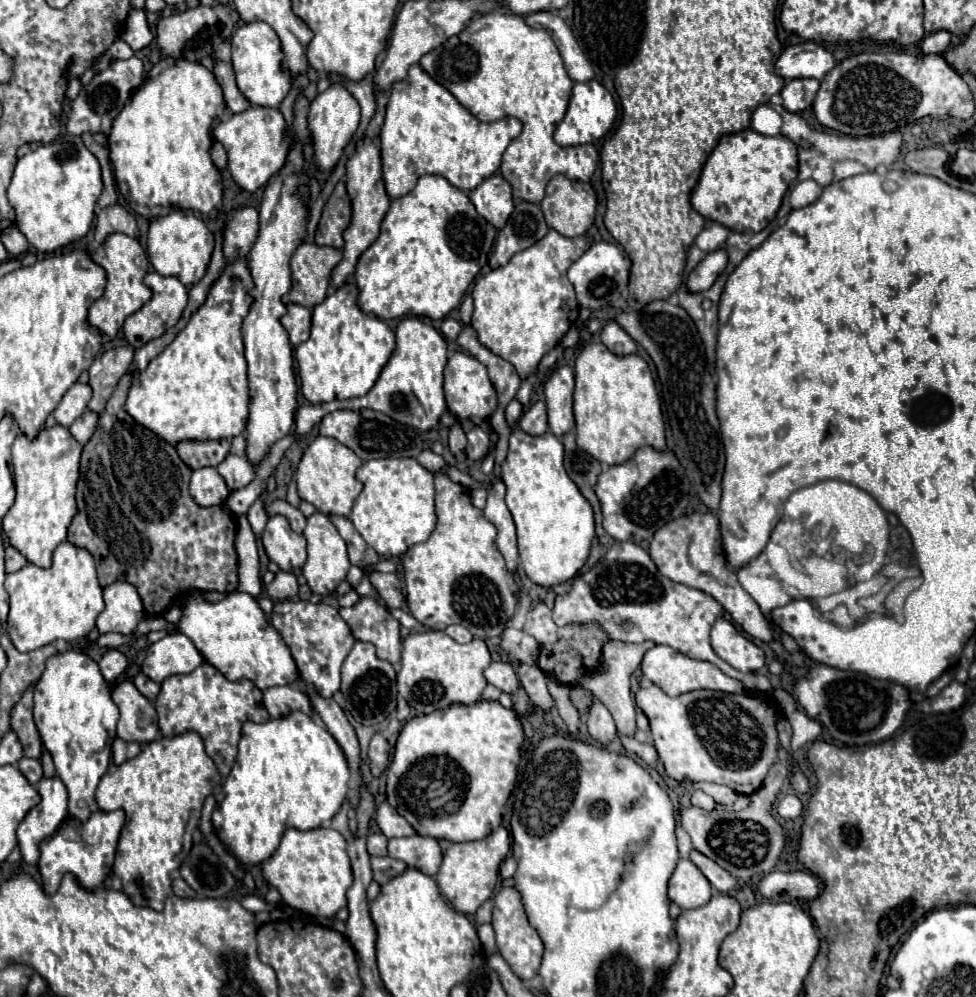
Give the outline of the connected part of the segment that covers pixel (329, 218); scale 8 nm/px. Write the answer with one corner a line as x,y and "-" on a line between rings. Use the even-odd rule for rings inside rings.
339,182
325,204
319,228
315,232
315,244
343,248
343,230
351,220
351,202
345,192
345,184

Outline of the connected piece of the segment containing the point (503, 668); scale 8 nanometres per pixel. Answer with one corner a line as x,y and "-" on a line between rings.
491,662
491,666
485,670
485,678
489,684
493,684
499,690
509,692
509,694
513,694
519,686
517,674
511,668
511,664
507,664
507,662

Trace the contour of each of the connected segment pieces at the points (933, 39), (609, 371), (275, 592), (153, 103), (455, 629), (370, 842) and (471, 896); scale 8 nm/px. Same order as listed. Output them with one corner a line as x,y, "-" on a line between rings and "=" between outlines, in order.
947,30
931,32
923,38
921,50
923,50
923,54
943,54
949,46
949,40
951,40
951,34
=
603,342
587,344
575,360
573,408
577,446
599,462
623,464
639,446
665,450
665,424
655,380
639,354
615,356
=
277,572
275,574
275,580
265,586
267,590
267,596
275,602
279,600
291,600
291,598
297,598
297,592
299,592
299,582
297,582
297,576
293,572
=
163,58
151,70
149,78
133,92
109,132
109,158
119,192
141,218
151,222
161,216
161,208
191,208
209,220
219,214
223,208
223,184
221,174
209,156
209,148
213,144
211,130
222,107
225,107
223,92
213,72
187,60
175,60
171,66
169,58
=
453,624
453,626
447,626
443,632
447,632
447,636
451,636
453,640
457,640
457,642
471,642
471,632
467,630
467,628
463,628
463,626
459,626
459,624
=
371,832
367,838
367,852
373,856
385,856
387,854
387,836
383,836
381,832
=
499,826
487,838
477,842
461,842
451,844
443,856
443,864
435,874
437,886
441,894
451,902
451,906
461,914
475,914
475,910
489,898
493,898
499,886
499,866
503,858
511,850
511,836
509,832

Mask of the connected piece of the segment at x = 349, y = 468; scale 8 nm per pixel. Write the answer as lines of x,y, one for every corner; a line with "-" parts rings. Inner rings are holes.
317,436
317,440
313,440
309,448
303,452
303,458
297,466
295,478
297,478
301,500
307,500
323,514
349,518
353,504
363,490
363,484
355,478
355,470
359,466
361,466
361,460
347,446
339,444
335,438

